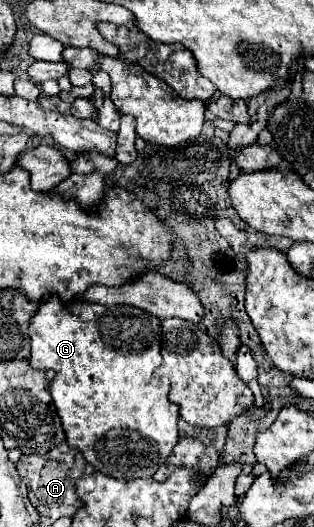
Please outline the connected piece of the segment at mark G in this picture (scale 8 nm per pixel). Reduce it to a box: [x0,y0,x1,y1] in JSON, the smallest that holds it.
[30,295,180,481]

